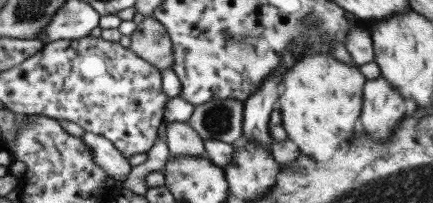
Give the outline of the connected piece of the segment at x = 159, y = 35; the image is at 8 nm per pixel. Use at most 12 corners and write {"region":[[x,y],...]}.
{"region":[[152,16],[137,24],[130,51],[159,70],[173,69],[167,29]]}

